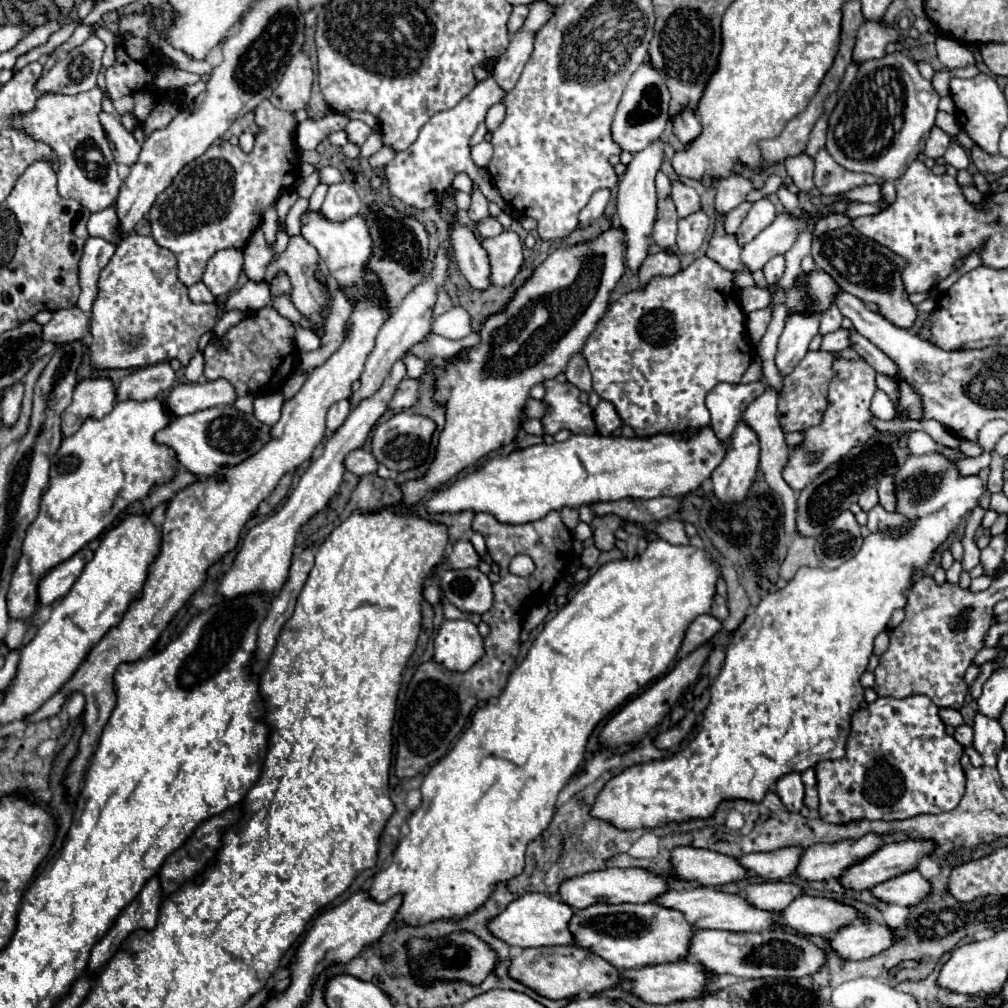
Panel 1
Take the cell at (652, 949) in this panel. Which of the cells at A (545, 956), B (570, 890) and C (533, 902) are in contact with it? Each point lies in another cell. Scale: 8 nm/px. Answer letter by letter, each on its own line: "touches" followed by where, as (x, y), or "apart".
A: touches (598, 955)
B: touches (614, 903)
C: touches (570, 928)

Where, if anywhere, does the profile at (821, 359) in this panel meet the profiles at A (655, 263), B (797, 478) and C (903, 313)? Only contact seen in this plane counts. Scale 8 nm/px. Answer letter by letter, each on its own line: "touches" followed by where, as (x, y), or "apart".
A: apart
B: touches (828, 389)
C: apart

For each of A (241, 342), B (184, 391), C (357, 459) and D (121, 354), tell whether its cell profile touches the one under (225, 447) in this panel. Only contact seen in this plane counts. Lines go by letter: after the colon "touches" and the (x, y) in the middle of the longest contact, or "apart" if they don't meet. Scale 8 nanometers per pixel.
A: touches (240, 410)
B: touches (201, 409)
C: apart
D: apart

